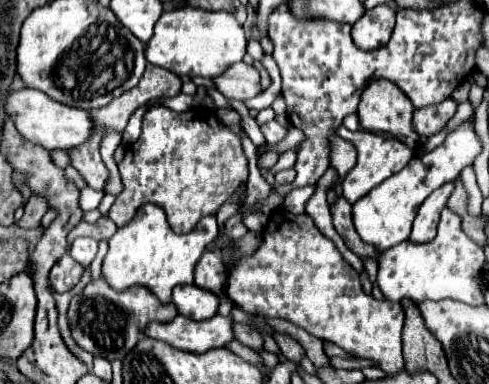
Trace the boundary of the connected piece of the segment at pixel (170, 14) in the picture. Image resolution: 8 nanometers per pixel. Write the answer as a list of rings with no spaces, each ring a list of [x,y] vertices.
[[[191,5],[165,11],[159,17],[155,33],[145,49],[147,61],[157,67],[163,67],[175,75],[207,77],[207,79],[219,77],[219,73],[223,73],[229,65],[241,61],[243,55],[245,55],[245,31],[233,15],[195,9]]]

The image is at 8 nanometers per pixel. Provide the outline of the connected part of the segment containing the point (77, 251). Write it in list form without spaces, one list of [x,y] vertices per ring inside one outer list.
[[[77,237],[69,249],[71,257],[75,261],[79,261],[83,267],[89,267],[89,263],[95,259],[97,255],[97,239],[93,237]]]

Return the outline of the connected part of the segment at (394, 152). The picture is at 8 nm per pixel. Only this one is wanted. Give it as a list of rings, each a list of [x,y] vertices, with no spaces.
[[[339,127],[337,129],[337,135],[343,137],[345,141],[353,143],[353,147],[357,151],[357,163],[355,163],[355,167],[341,181],[343,197],[349,203],[355,203],[363,195],[367,195],[373,187],[377,187],[381,181],[385,181],[387,177],[399,173],[409,163],[409,159],[413,157],[413,151],[407,149],[403,143],[399,143],[395,139],[385,139],[385,137],[375,135],[375,133],[369,133],[369,131],[355,131],[353,133],[353,131],[347,131],[345,127]]]

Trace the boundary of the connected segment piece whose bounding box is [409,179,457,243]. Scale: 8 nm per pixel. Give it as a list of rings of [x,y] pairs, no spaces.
[[[457,179],[449,181],[447,185],[441,185],[439,189],[435,189],[435,193],[431,193],[431,197],[427,197],[427,201],[423,201],[423,205],[419,207],[419,213],[415,217],[415,225],[413,225],[413,231],[409,237],[411,241],[425,243],[435,237],[439,215],[441,215],[443,207],[447,205],[447,199],[451,197],[455,183],[457,183]]]

